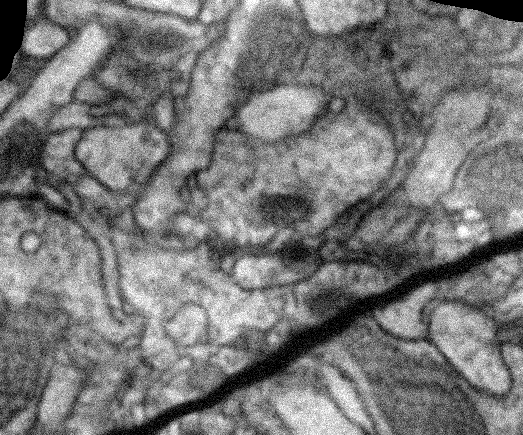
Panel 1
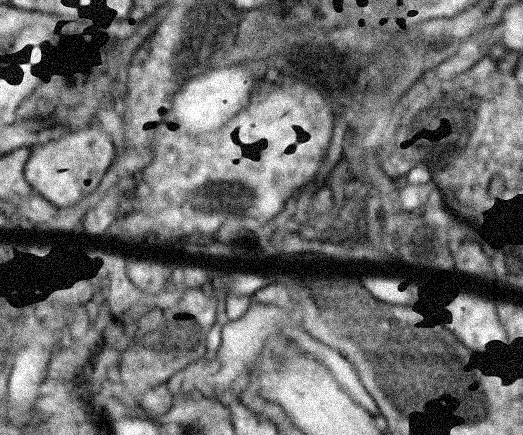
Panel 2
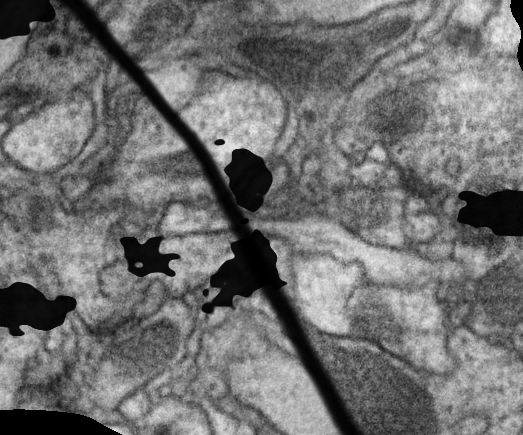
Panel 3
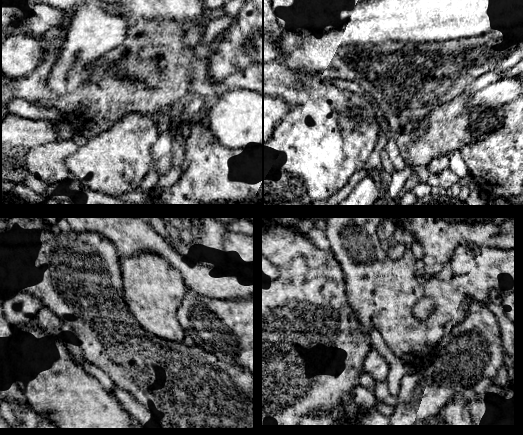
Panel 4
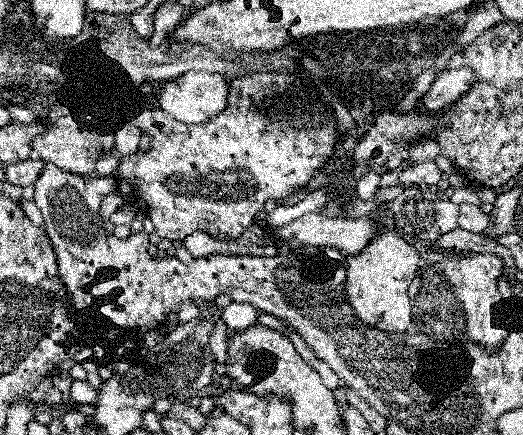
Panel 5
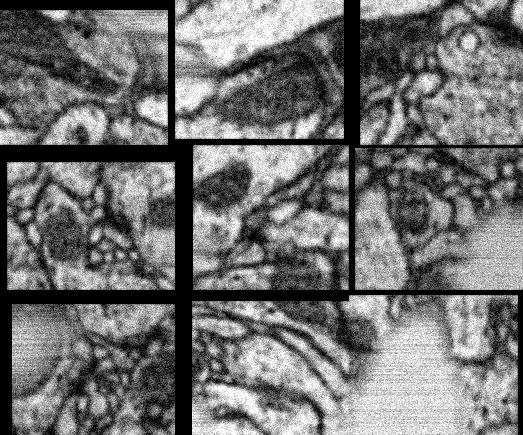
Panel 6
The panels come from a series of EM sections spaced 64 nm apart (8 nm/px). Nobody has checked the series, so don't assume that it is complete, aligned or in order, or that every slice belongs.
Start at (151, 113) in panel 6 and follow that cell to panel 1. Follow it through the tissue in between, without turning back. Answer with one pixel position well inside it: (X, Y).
(292, 110)

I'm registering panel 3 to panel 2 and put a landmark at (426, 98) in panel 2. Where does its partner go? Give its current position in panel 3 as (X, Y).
(382, 83)

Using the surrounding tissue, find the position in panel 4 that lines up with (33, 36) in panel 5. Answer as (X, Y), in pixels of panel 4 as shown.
(71, 45)

